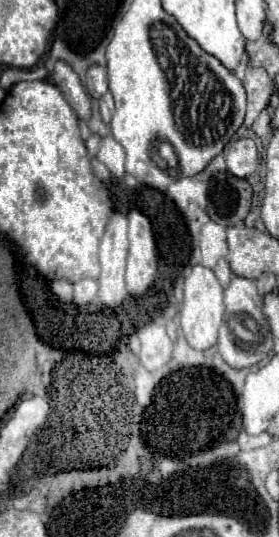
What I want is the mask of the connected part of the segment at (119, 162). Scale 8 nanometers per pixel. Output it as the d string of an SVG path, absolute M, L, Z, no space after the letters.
M113 136L101 138L101 148L99 148L97 160L103 162L115 178L123 180L123 176L125 176L125 150L123 150L123 146L119 146L119 142L115 142Z

